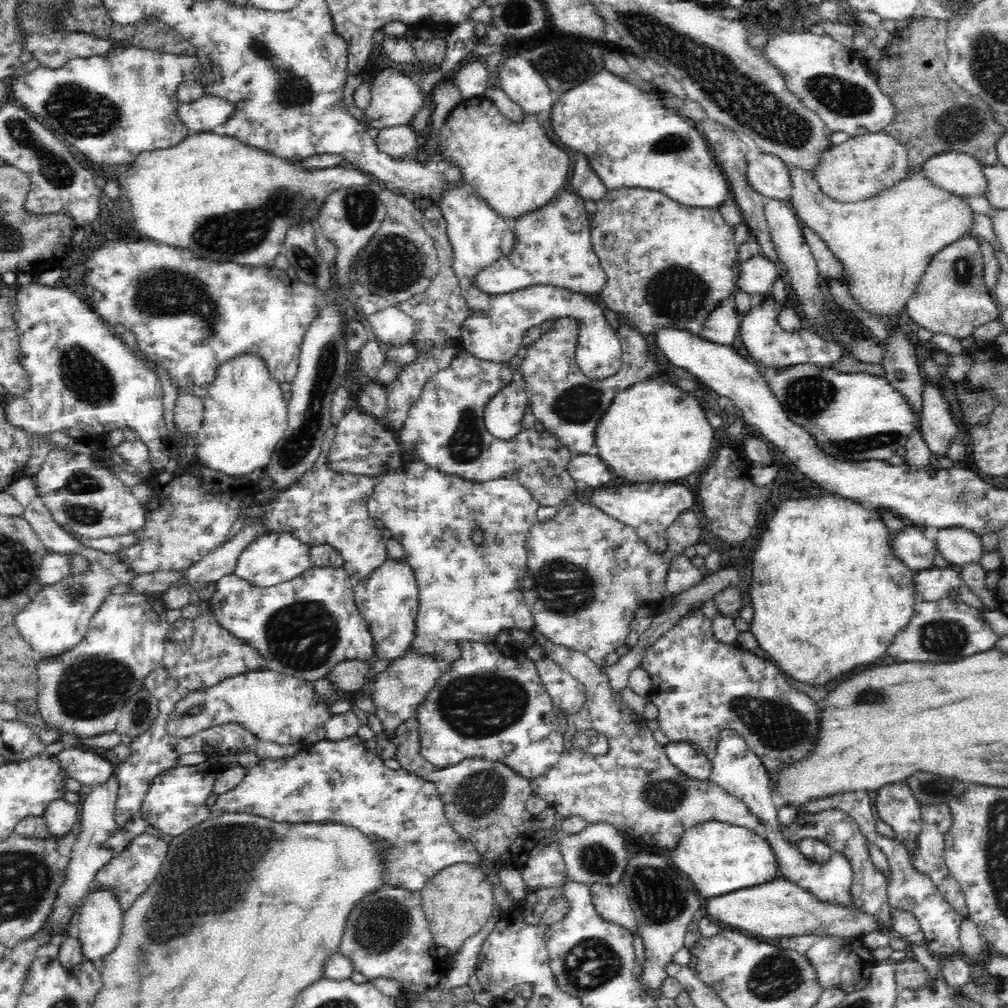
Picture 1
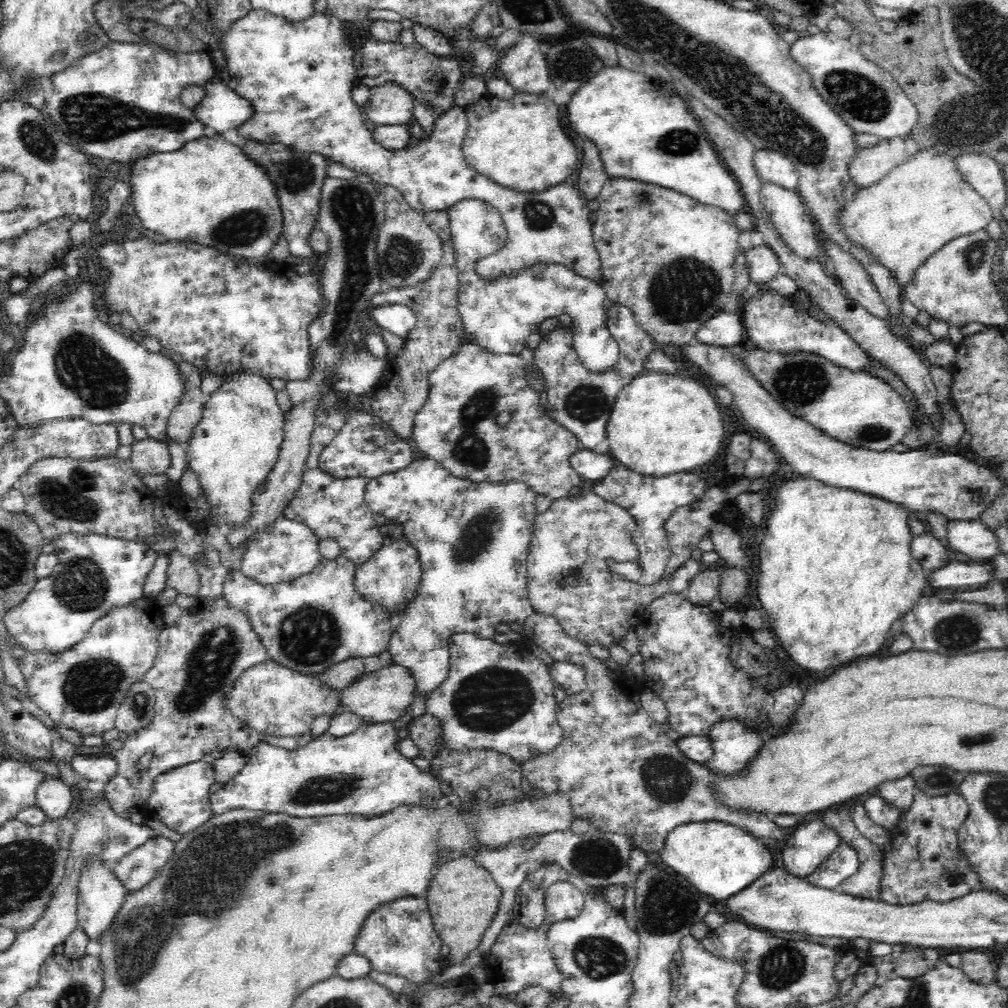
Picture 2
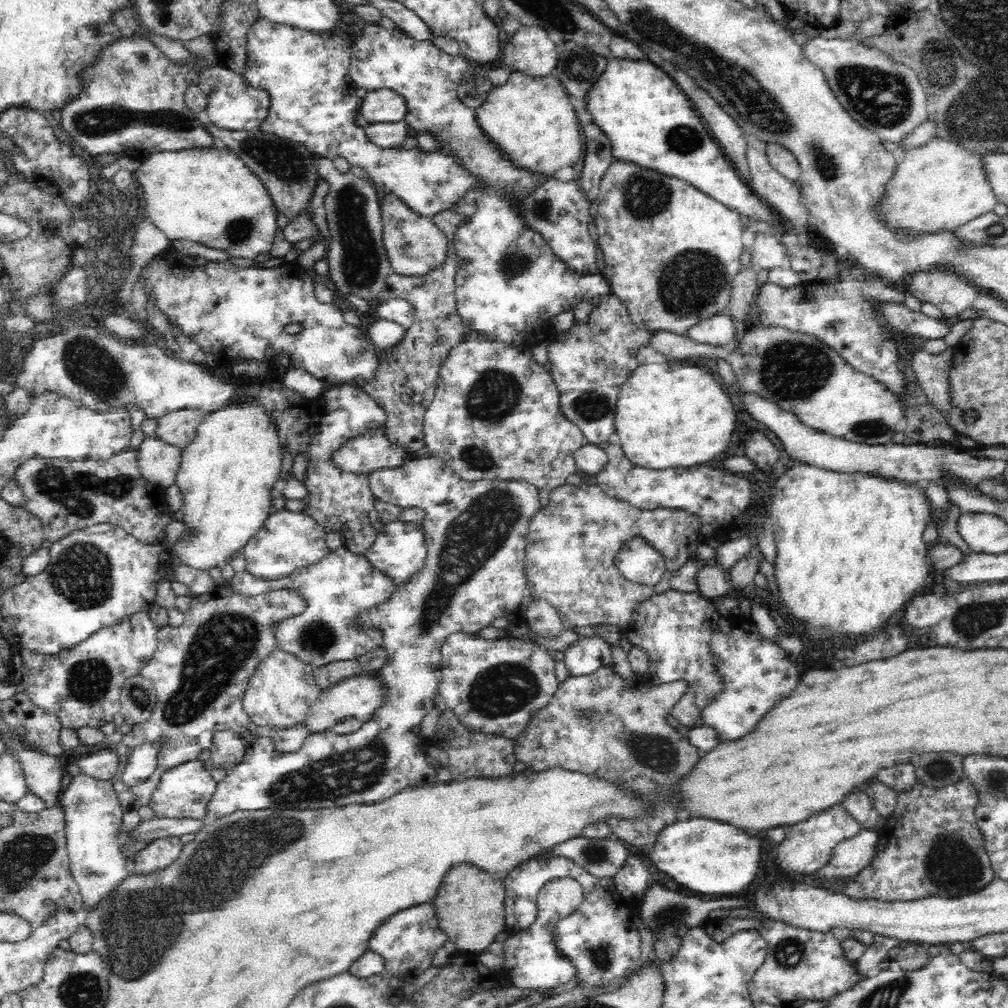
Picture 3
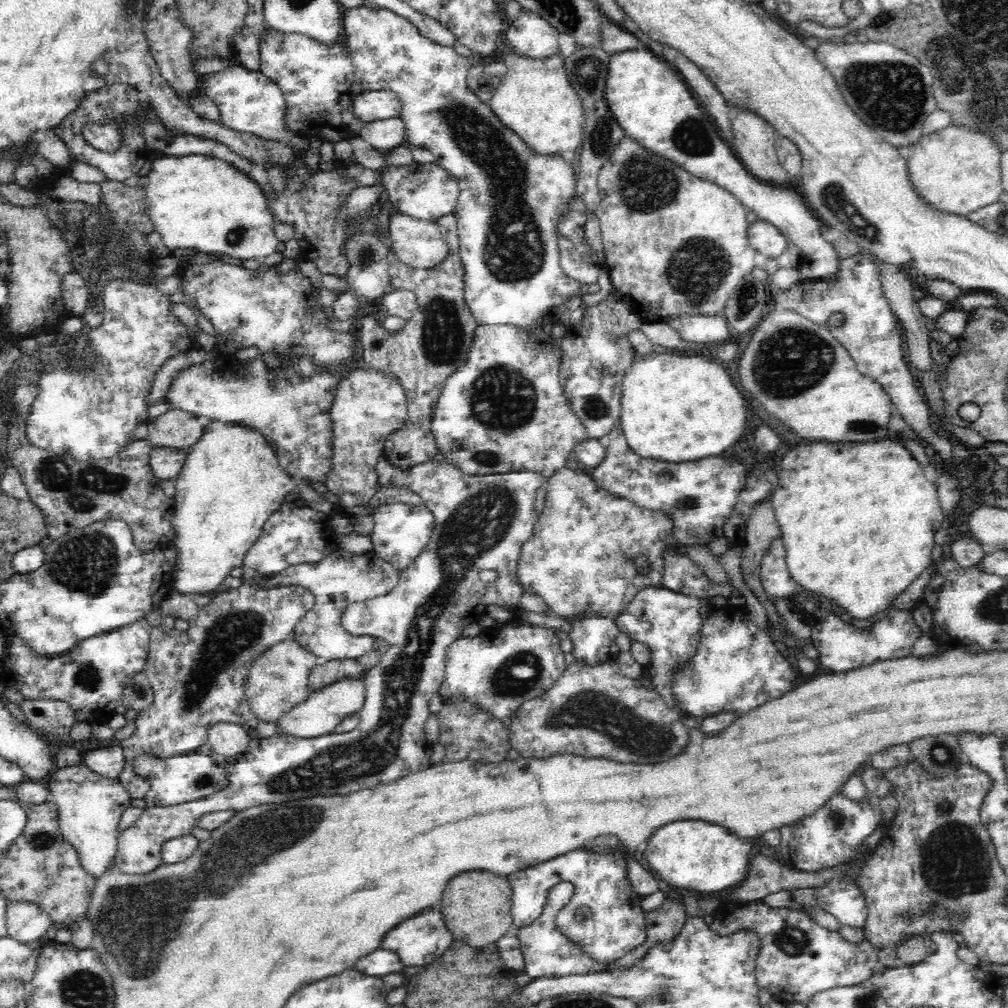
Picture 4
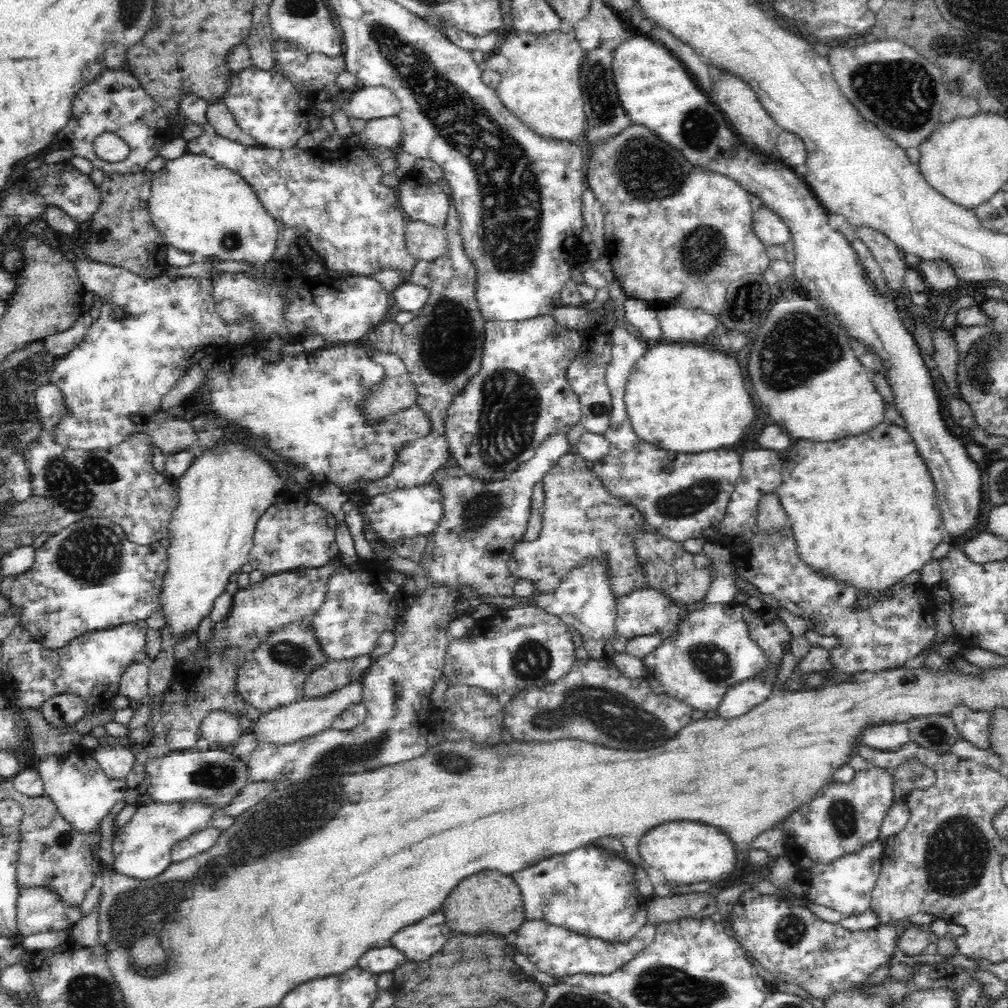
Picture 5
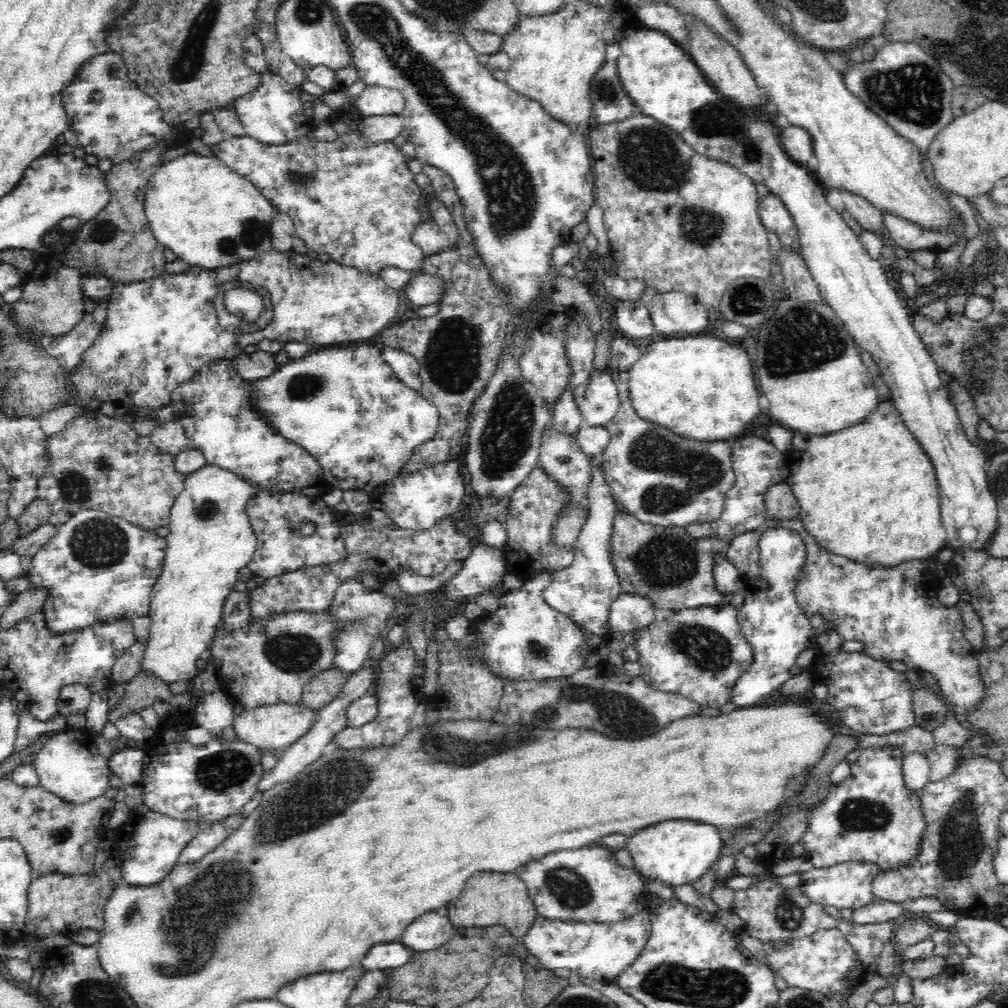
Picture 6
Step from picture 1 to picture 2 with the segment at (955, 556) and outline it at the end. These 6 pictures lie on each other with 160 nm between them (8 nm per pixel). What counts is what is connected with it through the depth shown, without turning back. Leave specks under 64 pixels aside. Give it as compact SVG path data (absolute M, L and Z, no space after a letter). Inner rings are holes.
M948 520L946 544L951 552L961 552L972 560L992 560L1000 552L997 531L982 520Z

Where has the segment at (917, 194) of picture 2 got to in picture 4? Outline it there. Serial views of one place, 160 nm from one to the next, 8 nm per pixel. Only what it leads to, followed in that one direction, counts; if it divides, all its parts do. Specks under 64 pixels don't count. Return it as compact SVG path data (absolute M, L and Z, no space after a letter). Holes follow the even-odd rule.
M950 125L938 132L926 134L913 146L908 160L908 170L918 193L932 205L951 213L967 215L982 208L984 204L996 202L1003 191L1001 156L1003 145L993 132L970 126Z

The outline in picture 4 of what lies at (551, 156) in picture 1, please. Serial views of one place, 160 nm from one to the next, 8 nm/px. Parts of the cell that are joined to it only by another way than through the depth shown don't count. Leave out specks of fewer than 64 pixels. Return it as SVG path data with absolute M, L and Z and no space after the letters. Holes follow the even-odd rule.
M507 49L499 53L507 71L489 105L500 121L539 153L563 153L581 146L584 122L582 99L570 83L566 72L567 57L560 54L560 49L544 58L524 56Z

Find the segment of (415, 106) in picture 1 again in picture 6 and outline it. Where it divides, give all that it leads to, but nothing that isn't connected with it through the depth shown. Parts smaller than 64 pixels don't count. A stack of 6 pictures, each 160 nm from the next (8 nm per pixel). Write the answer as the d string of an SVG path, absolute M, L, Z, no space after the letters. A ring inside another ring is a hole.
M368 86L357 97L356 105L364 116L388 116L403 113L405 108L404 95L398 90L382 86Z

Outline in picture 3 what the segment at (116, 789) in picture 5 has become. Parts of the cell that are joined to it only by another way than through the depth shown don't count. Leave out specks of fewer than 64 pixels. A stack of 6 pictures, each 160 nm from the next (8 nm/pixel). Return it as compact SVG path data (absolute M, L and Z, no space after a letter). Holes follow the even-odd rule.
M86 773L67 776L61 791L58 804L63 808L64 830L66 831L67 853L69 866L73 877L80 885L80 892L84 895L85 910L98 904L102 897L111 891L129 873L129 863L122 856L118 834L122 824L125 808L114 789L112 781L98 780Z

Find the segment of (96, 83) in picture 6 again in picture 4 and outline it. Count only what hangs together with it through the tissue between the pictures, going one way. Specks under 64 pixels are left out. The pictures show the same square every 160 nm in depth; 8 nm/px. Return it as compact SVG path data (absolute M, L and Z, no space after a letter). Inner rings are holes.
M110 84L86 93L79 100L77 109L67 116L57 128L57 135L62 139L70 154L79 162L85 162L90 166L96 166L104 172L108 180L124 181L130 176L137 175L148 158L151 150L148 150L148 142L142 128L148 120L148 112L152 110L152 103L140 91L130 84ZM99 124L115 124L120 131L122 144L118 152L108 154L96 150L86 139L85 129Z

